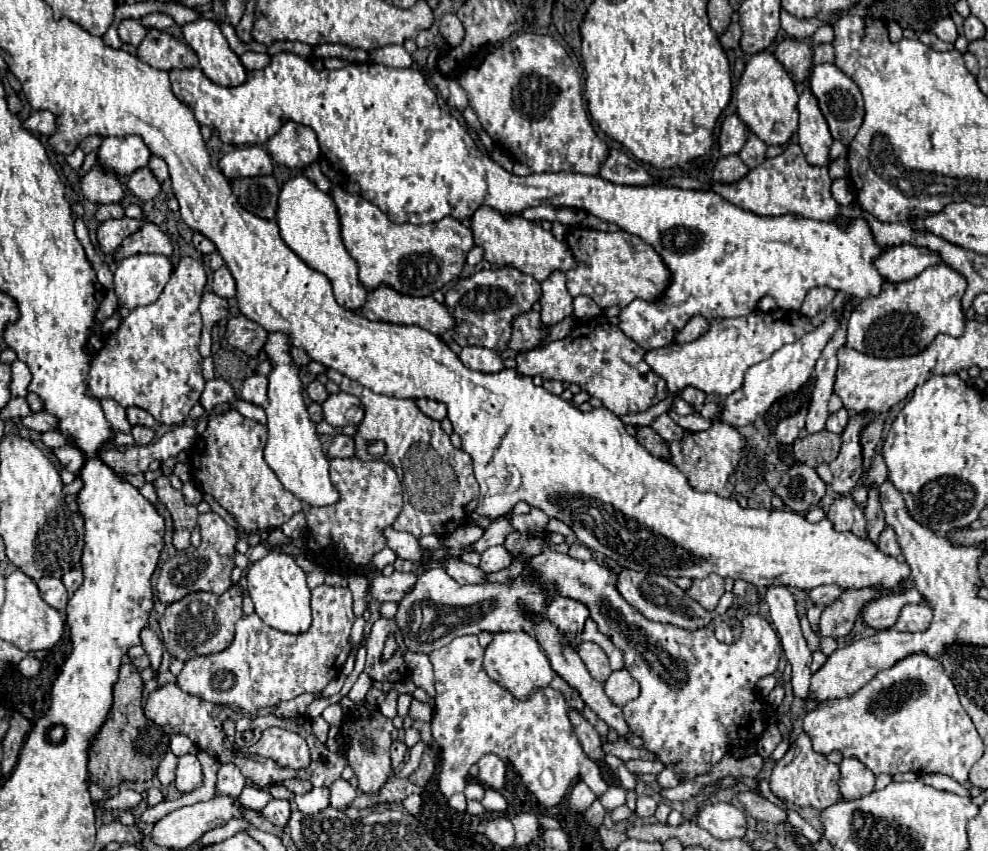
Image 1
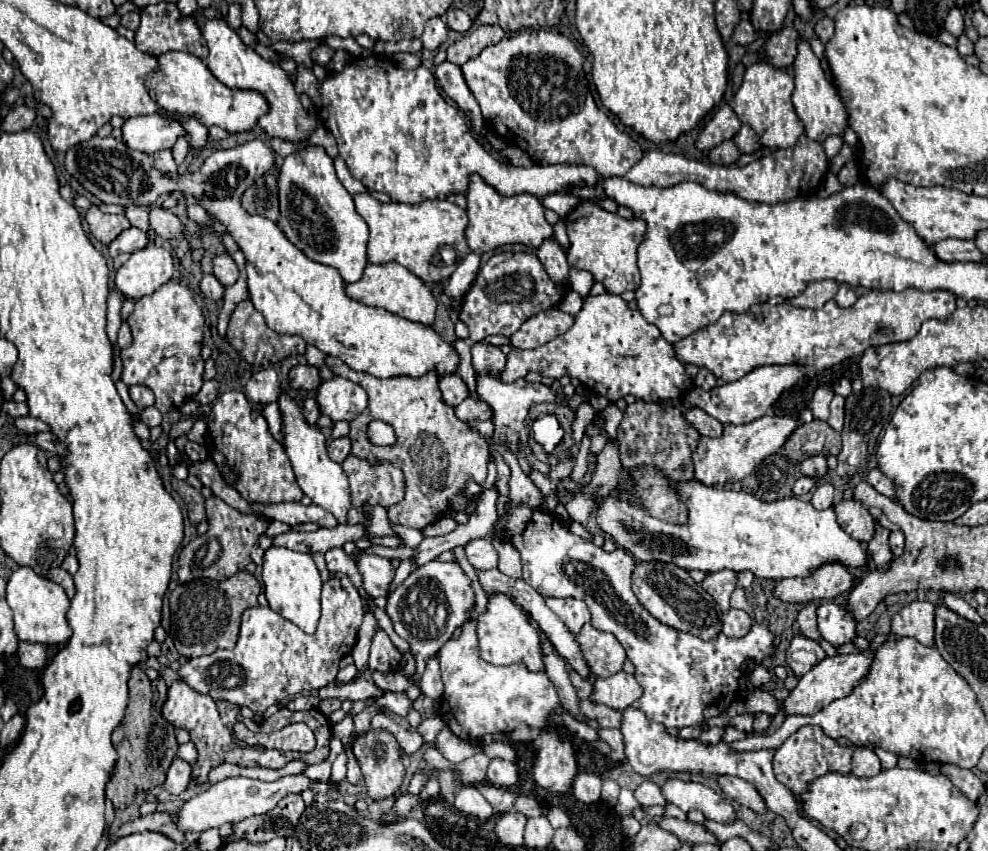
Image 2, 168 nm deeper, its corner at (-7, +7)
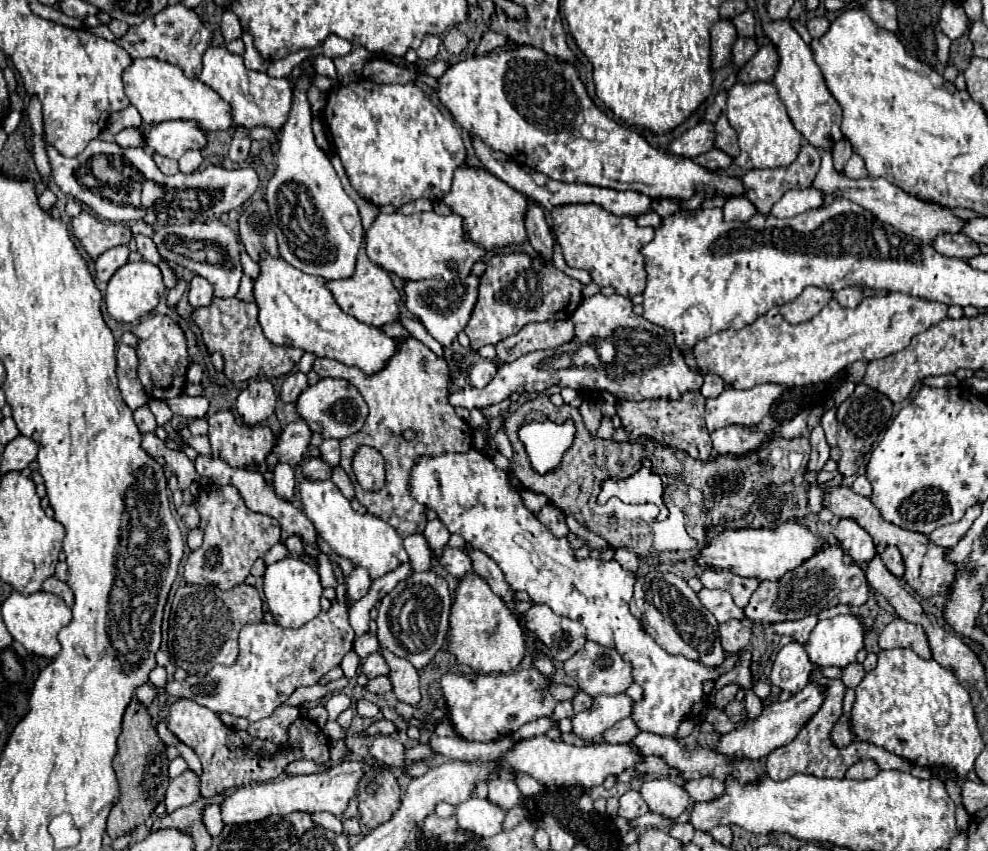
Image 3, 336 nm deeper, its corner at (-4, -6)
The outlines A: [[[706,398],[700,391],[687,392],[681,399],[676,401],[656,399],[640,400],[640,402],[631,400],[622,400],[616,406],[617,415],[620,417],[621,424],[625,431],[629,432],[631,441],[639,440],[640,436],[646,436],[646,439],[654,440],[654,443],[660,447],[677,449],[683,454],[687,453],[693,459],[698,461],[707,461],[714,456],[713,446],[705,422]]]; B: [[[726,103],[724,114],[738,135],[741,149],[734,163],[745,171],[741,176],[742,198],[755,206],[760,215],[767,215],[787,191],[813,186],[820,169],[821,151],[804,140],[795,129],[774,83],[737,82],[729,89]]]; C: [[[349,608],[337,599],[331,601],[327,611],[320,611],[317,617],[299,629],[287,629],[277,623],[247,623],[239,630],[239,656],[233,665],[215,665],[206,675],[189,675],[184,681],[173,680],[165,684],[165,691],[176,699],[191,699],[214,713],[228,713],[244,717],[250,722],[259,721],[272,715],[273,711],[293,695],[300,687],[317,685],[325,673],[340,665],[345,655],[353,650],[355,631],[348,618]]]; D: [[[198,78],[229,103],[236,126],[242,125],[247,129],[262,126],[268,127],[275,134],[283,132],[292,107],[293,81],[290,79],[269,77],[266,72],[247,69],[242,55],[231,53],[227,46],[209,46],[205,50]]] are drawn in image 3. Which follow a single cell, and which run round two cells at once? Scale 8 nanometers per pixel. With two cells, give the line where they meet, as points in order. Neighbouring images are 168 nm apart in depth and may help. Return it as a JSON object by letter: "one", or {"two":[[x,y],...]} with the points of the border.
{"A":"one","B":{"two":[[803,139],[796,157],[788,165],[751,168],[745,171]]},"C":"one","D":"one"}

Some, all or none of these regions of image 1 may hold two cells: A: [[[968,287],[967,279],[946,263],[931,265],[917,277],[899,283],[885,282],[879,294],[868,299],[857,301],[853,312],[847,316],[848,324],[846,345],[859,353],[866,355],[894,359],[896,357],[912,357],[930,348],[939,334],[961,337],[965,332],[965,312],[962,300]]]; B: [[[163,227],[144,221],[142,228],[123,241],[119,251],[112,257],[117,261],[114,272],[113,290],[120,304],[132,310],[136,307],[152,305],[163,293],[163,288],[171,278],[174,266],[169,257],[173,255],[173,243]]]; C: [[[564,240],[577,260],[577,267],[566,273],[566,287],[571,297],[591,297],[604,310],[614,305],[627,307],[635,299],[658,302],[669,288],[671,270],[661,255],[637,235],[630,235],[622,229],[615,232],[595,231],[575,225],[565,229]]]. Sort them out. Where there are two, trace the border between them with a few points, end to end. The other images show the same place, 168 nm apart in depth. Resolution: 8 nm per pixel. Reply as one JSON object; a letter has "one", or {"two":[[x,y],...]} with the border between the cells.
{"A":"one","B":{"two":[[168,257],[158,253],[136,252],[129,256],[124,256],[117,261]]},"C":"one"}

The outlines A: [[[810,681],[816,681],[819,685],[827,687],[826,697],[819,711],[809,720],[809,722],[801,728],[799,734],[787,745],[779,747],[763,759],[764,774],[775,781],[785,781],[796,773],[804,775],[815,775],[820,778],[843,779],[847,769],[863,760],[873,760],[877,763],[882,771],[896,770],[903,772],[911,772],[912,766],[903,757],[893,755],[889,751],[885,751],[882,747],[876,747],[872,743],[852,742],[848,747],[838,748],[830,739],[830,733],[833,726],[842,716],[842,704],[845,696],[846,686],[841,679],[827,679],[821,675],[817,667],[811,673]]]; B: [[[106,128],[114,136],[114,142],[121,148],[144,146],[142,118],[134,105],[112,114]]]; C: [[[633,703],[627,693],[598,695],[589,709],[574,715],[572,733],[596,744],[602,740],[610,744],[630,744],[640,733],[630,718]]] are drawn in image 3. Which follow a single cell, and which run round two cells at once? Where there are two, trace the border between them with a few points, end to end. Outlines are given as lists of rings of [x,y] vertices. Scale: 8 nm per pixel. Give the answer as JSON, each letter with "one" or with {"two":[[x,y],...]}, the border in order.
{"A":"one","B":{"two":[[142,127],[123,128],[114,136]]},"C":{"two":[[629,717],[621,718],[607,728],[602,733],[602,739]]}}

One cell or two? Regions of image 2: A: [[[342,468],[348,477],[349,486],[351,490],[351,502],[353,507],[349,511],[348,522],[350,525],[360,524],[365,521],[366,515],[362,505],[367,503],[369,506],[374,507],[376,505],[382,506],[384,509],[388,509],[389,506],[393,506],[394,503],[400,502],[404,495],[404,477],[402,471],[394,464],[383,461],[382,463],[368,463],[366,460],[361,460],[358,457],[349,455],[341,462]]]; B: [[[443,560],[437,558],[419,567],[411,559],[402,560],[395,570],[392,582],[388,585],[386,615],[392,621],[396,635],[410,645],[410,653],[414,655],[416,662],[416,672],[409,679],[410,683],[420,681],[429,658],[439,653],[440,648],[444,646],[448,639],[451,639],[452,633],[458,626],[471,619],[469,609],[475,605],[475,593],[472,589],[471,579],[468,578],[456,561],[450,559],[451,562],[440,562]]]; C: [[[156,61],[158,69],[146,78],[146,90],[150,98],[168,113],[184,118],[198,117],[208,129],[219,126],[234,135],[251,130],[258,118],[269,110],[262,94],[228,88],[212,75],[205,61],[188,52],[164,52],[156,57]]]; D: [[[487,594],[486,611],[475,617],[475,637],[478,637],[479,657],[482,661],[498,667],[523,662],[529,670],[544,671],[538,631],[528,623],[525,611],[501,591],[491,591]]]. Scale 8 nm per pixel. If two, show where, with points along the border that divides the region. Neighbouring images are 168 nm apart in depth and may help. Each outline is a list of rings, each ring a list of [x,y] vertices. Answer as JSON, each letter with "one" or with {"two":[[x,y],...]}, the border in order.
{"A":"one","B":{"two":[[416,566],[403,580],[388,595]]},"C":"one","D":"one"}

